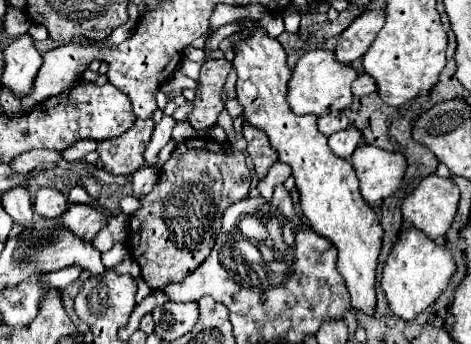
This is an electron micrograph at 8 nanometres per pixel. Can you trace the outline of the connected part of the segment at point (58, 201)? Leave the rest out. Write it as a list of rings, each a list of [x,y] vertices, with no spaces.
[[[41,188],[37,192],[37,196],[35,196],[33,208],[35,208],[37,214],[41,214],[45,218],[57,218],[57,216],[61,216],[65,212],[67,204],[69,204],[67,196],[61,190],[57,190],[57,188]]]

